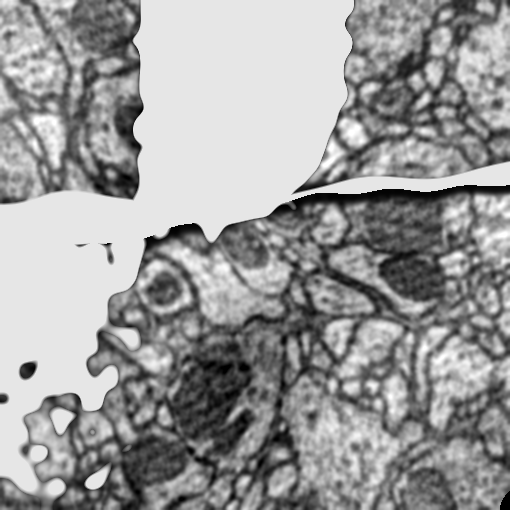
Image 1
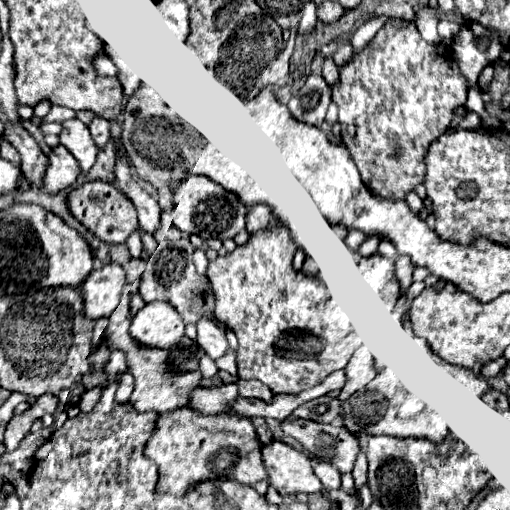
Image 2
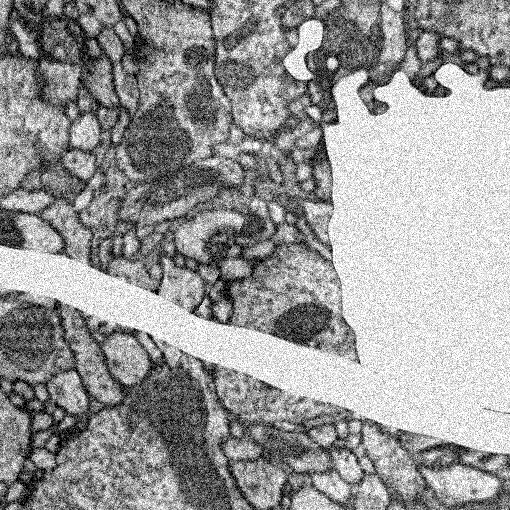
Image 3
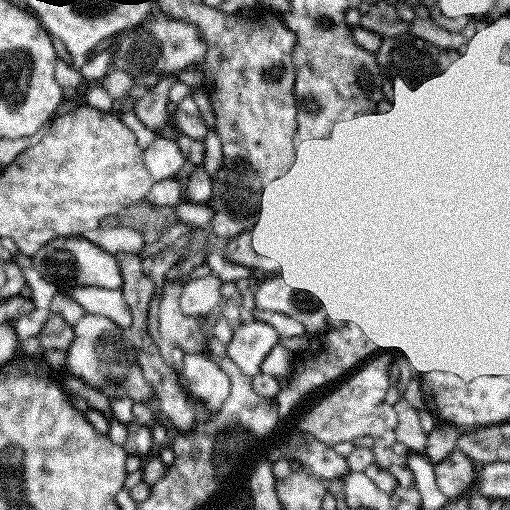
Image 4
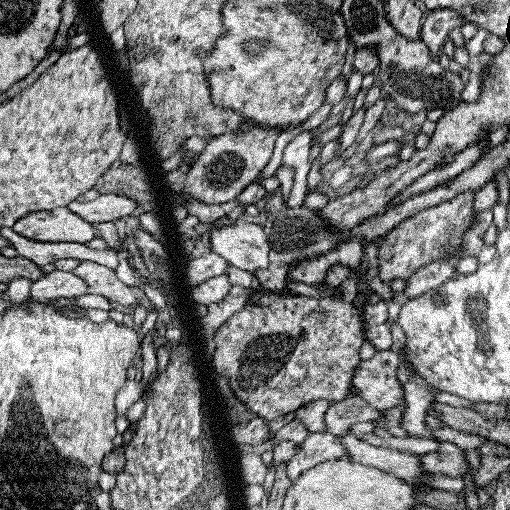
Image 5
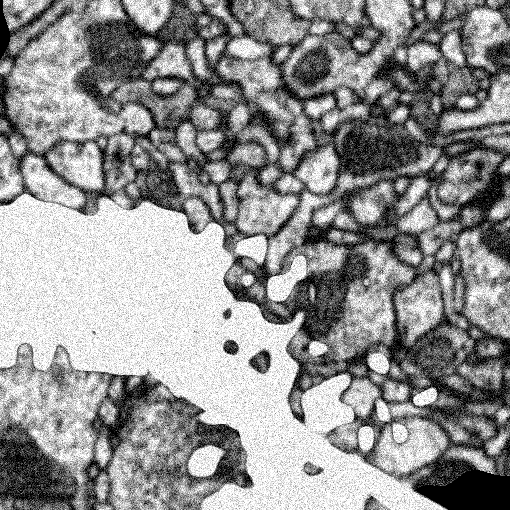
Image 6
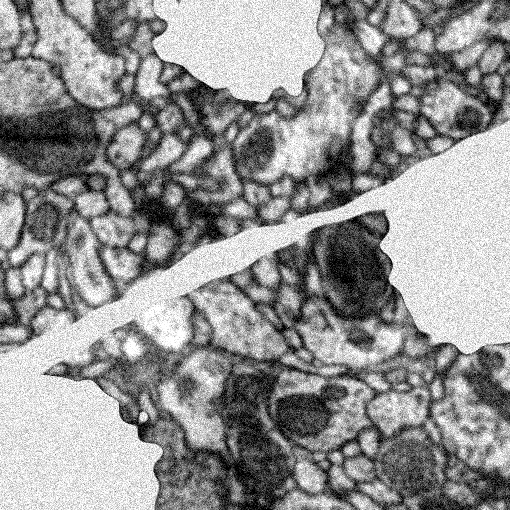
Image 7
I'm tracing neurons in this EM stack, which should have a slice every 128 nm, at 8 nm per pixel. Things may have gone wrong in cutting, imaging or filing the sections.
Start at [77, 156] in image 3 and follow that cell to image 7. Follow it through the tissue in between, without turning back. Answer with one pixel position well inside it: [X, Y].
[126, 147]

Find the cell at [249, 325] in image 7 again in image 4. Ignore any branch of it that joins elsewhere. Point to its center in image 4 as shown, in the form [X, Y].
[278, 363]

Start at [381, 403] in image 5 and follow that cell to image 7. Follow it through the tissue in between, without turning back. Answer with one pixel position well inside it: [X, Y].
[393, 410]

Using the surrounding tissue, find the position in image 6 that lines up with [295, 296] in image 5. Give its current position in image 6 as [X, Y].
[352, 224]

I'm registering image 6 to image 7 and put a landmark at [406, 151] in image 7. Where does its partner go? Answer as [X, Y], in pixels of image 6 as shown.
[451, 83]

